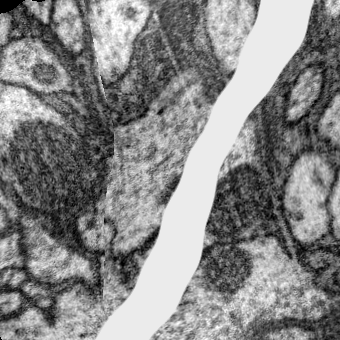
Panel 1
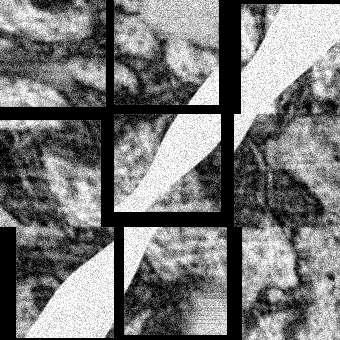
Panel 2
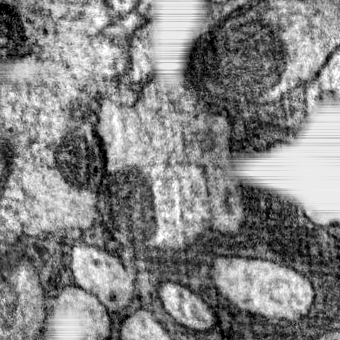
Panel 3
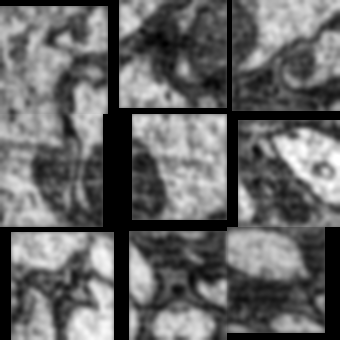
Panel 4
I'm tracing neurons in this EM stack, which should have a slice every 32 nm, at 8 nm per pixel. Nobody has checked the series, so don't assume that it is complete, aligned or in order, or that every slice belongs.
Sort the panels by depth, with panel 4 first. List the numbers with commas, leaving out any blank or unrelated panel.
4, 2, 1, 3

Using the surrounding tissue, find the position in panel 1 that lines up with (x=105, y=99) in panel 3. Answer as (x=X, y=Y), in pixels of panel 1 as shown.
(x=110, y=252)

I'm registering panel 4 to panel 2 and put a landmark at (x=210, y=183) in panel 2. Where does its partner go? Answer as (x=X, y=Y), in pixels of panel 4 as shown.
(x=149, y=168)

